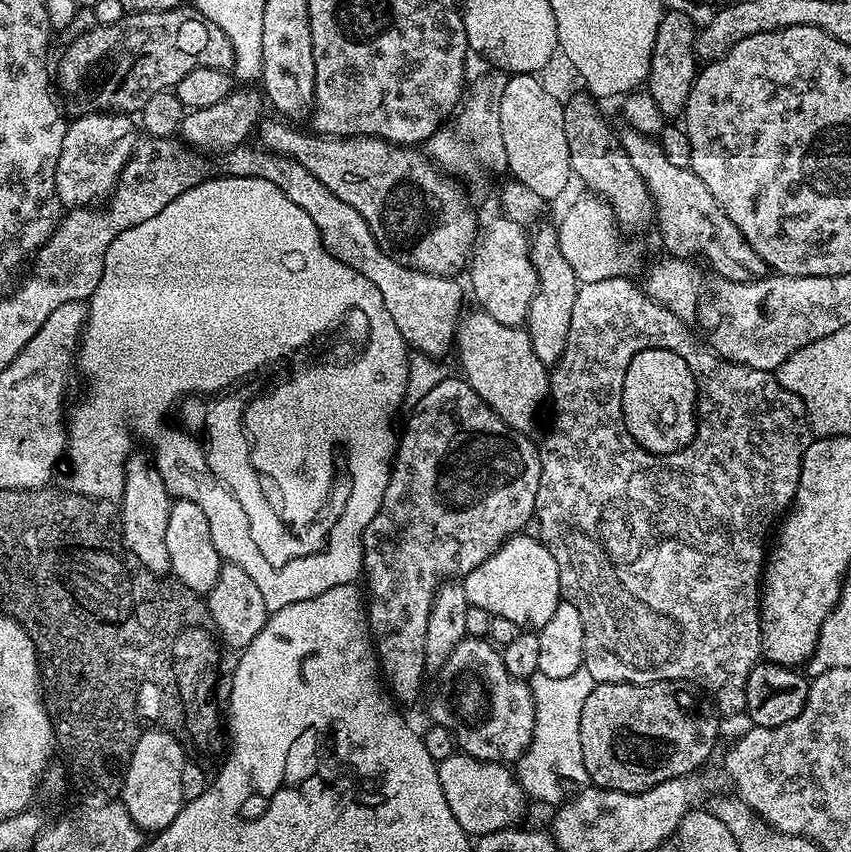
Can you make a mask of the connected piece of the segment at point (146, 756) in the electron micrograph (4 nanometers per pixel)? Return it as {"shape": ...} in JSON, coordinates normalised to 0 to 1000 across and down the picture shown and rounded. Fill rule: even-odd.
{"shape":[[[180,853],[169,858],[155,881],[150,903],[146,906],[143,942],[153,960],[174,979],[188,977],[216,948],[214,932],[214,899],[219,896],[219,879],[207,865],[192,854]]]}

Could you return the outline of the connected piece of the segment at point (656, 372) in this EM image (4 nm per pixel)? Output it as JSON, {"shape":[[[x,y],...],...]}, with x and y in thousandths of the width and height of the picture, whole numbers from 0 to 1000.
{"shape":[[[760,408],[745,415],[731,448],[729,487],[745,519],[760,531],[773,535],[800,531],[818,512],[820,492],[818,440],[806,430],[806,420],[786,408]]]}

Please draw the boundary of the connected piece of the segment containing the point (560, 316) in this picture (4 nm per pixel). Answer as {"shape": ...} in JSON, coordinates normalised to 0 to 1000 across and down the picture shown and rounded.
{"shape":[[[639,263],[630,273],[624,273],[620,297],[630,318],[630,344],[620,360],[618,386],[633,424],[643,430],[652,430],[660,420],[660,411],[665,411],[665,392],[670,392],[670,369],[675,364],[675,350],[679,350],[682,333],[675,317],[670,317],[670,308],[665,308],[660,299],[658,275],[650,264],[647,268]]]}

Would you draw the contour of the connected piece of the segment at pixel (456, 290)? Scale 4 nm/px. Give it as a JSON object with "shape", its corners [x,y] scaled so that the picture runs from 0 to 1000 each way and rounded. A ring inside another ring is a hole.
{"shape":[[[288,167],[267,175],[261,183],[262,201],[269,207],[297,207],[322,214],[322,218],[327,218],[327,223],[331,223],[331,228],[345,237],[345,242],[364,251],[364,261],[369,261],[376,271],[385,295],[411,312],[418,324],[434,329],[439,342],[449,345],[454,364],[458,364],[458,373],[463,373],[463,383],[472,387],[472,397],[479,405],[490,414],[511,420],[522,420],[526,412],[530,414],[536,397],[536,381],[548,362],[546,335],[544,338],[531,324],[511,324],[470,309],[444,289],[439,275],[430,265],[430,256],[425,256],[416,242],[402,237],[397,228],[383,223],[383,218],[378,218],[378,214],[374,214],[374,209],[369,209],[369,204],[364,204],[355,190],[318,178],[309,171],[295,174],[294,170]]]}

